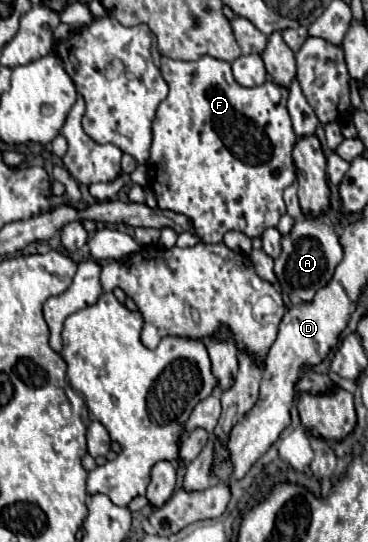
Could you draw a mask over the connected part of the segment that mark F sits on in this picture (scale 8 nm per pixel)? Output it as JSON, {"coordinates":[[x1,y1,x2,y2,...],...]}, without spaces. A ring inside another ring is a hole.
{"coordinates":[[209,55,197,59,197,61,175,61,169,57,161,59,161,75,169,85,169,95,167,99,161,101,157,115,153,119,153,145,151,145,151,157,147,161,147,179,149,187,153,189,159,209,183,213,185,217,191,217,191,225,195,225,193,233,201,239,201,243,221,243,223,235,231,229,245,233,247,237,255,239,259,237,267,227,275,227,279,223,279,217,285,213,285,203,283,203,283,191,295,181,295,165,291,159,291,149,297,141,297,135,291,127,291,119,287,113,287,89,281,85,275,85,273,81,267,81,259,87,243,87,235,81,231,73,231,65,227,61,213,59]]}

